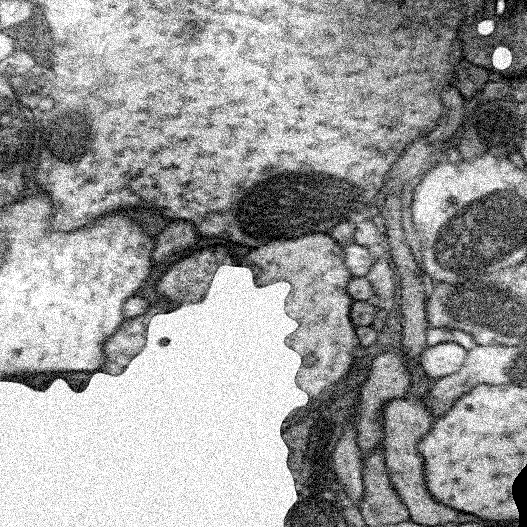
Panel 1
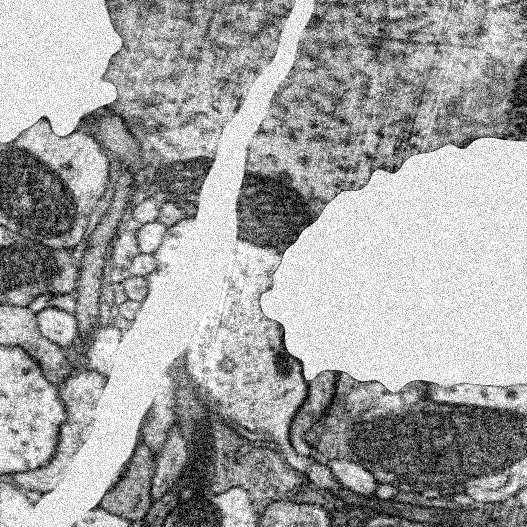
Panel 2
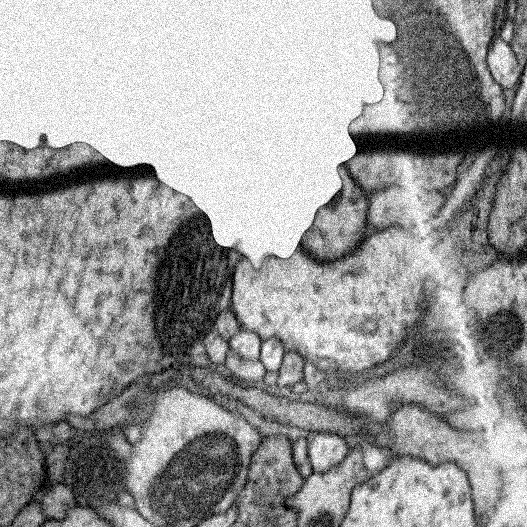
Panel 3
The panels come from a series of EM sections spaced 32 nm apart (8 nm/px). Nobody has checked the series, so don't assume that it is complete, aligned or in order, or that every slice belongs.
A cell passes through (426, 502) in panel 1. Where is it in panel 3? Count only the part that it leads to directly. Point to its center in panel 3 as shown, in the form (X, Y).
(418, 433)

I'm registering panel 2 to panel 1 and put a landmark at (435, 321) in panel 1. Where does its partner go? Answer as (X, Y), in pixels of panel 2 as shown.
(68, 288)

